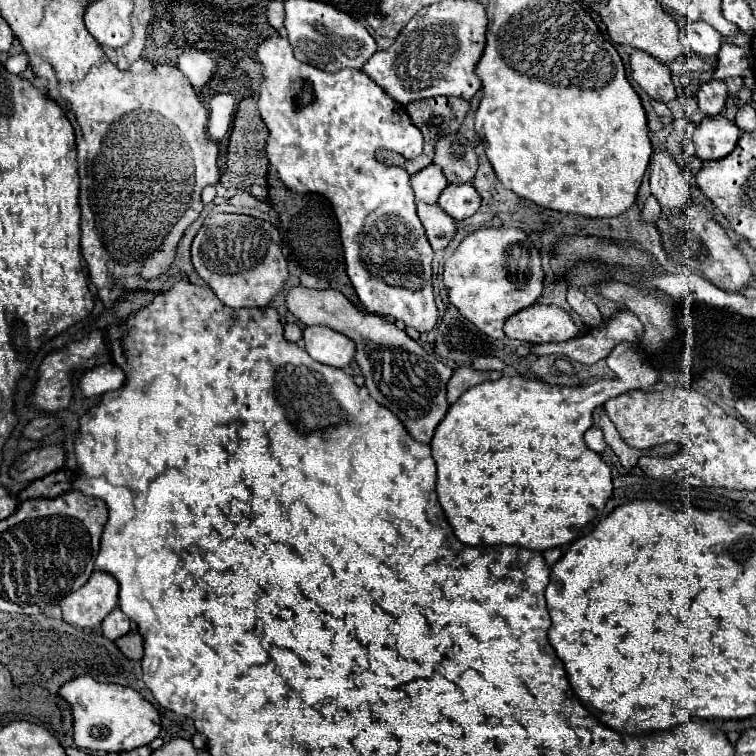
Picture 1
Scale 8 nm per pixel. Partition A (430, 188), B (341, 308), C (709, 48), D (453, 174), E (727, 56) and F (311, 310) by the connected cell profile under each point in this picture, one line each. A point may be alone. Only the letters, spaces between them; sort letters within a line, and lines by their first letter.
A
B F
C
D
E

